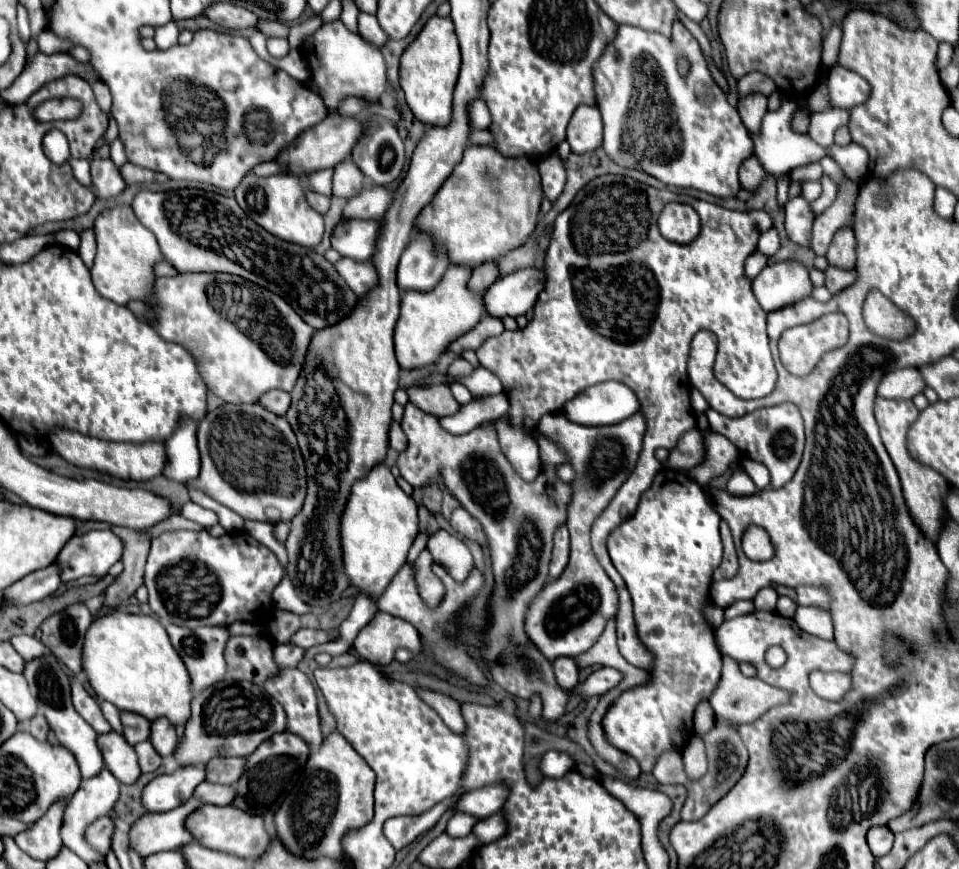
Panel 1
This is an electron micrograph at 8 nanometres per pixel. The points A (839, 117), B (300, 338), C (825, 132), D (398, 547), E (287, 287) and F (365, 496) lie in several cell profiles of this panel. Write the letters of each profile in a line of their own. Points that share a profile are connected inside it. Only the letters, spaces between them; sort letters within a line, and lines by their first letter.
A C
B
D F
E

